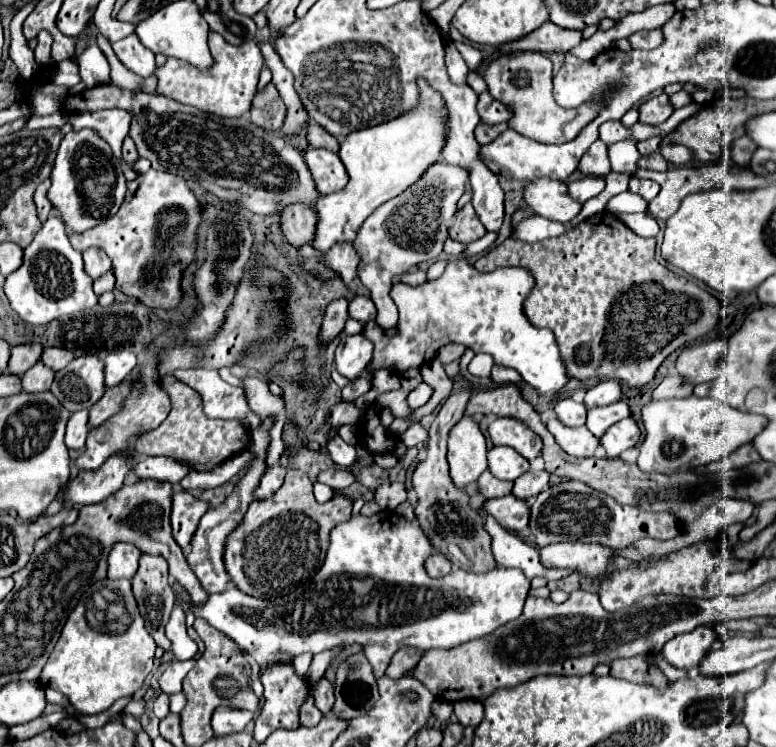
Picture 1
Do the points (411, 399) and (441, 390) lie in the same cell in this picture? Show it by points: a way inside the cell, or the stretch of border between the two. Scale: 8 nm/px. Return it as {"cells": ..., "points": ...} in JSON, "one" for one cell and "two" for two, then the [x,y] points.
{"cells":"two","points":[[414,412],[424,406],[433,394],[433,388],[422,381]]}

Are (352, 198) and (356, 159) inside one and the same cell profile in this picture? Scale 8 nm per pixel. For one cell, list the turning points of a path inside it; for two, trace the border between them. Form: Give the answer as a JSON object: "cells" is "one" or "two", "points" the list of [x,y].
{"cells":"one","points":[[361,180]]}

